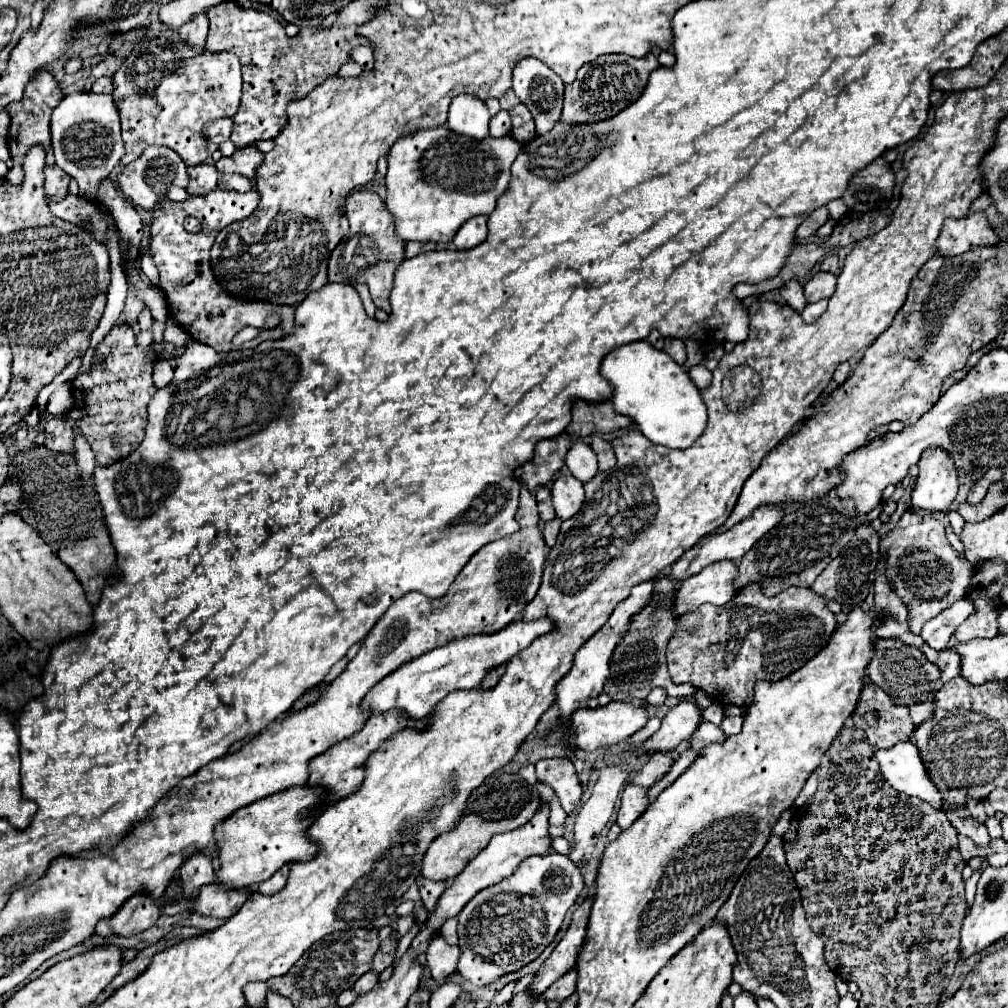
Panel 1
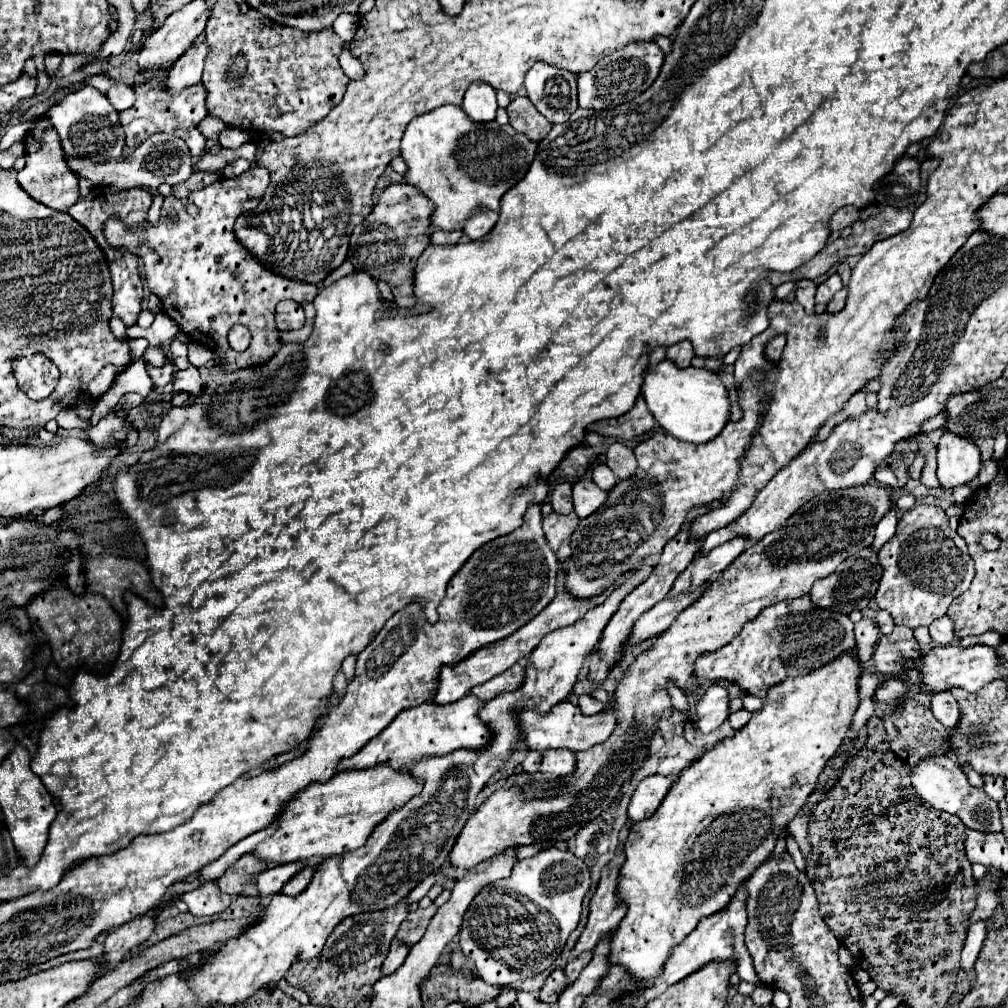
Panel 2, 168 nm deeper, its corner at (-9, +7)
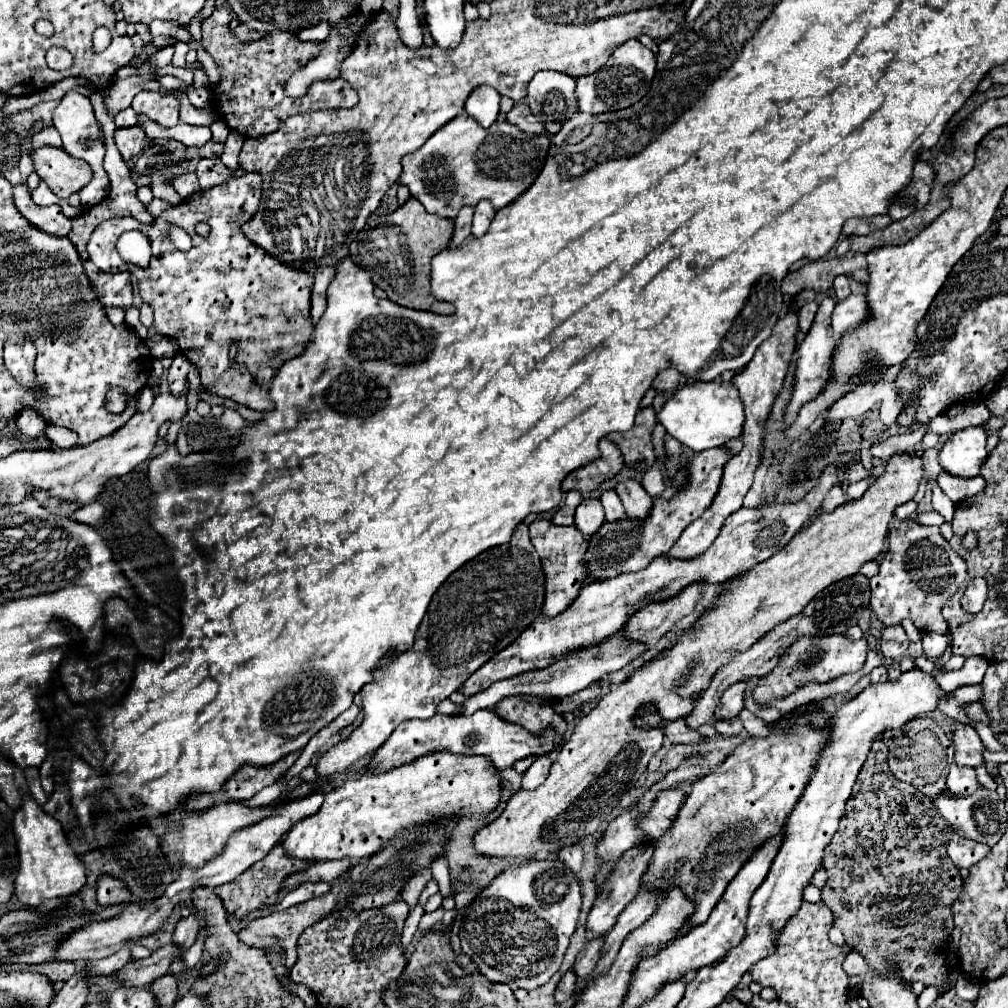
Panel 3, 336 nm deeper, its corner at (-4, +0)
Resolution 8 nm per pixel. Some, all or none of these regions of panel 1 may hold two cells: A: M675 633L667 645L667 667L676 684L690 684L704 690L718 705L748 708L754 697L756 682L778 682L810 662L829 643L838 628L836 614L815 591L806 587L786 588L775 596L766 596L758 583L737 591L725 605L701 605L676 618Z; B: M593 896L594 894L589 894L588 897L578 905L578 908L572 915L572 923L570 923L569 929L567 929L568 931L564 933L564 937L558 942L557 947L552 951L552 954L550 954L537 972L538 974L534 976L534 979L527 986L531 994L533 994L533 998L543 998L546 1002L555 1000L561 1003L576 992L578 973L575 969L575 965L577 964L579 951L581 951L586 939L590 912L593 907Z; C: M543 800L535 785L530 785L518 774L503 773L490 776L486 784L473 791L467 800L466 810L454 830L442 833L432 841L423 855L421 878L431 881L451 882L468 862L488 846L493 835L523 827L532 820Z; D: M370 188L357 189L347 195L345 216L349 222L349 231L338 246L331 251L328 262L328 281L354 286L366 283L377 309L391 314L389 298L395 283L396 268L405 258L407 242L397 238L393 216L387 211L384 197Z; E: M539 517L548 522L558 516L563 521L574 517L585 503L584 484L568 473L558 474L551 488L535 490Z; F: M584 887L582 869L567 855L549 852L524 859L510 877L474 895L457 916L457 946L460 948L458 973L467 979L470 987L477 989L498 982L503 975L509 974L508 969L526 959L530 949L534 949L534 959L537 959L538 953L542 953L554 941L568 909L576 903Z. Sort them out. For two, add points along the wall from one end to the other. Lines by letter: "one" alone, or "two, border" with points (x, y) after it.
A: one
B: two, border (574, 968), (572, 967), (562, 974), (541, 997)
C: one
D: one
E: two, border (551, 488), (550, 497), (556, 515)
F: one

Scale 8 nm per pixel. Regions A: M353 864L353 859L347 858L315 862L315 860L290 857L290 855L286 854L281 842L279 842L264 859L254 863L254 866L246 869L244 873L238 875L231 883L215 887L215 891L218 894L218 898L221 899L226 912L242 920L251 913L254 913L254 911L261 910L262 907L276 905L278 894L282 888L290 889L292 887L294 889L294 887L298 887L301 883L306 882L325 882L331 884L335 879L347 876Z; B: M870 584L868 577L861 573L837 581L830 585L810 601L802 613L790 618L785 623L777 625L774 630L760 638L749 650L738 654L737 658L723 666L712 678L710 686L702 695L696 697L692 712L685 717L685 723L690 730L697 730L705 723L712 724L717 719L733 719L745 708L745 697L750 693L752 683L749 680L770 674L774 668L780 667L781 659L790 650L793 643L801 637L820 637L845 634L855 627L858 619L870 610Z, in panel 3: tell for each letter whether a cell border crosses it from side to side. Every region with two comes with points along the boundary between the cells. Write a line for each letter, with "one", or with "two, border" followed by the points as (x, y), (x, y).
A: two, border (315, 862), (309, 864), (303, 870), (290, 874), (284, 880), (283, 887)
B: two, border (748, 680), (743, 679), (735, 682), (719, 698), (719, 703), (714, 709), (714, 720)

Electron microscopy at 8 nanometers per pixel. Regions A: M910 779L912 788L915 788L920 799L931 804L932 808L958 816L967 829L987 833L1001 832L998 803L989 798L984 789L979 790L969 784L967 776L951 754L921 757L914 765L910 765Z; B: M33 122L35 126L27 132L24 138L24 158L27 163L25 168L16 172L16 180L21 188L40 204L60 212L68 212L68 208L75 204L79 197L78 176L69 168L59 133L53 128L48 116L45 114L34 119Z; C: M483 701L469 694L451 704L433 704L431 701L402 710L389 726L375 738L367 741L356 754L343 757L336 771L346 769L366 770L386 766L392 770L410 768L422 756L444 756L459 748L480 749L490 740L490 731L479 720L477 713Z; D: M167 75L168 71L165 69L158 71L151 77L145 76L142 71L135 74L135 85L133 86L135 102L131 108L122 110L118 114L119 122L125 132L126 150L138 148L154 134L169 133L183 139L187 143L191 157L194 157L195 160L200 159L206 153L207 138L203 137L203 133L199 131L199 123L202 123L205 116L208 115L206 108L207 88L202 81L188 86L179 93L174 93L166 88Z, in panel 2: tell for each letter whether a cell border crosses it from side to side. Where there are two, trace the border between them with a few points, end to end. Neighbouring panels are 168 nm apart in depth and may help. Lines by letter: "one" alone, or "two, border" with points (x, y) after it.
A: one
B: one
C: one
D: one

